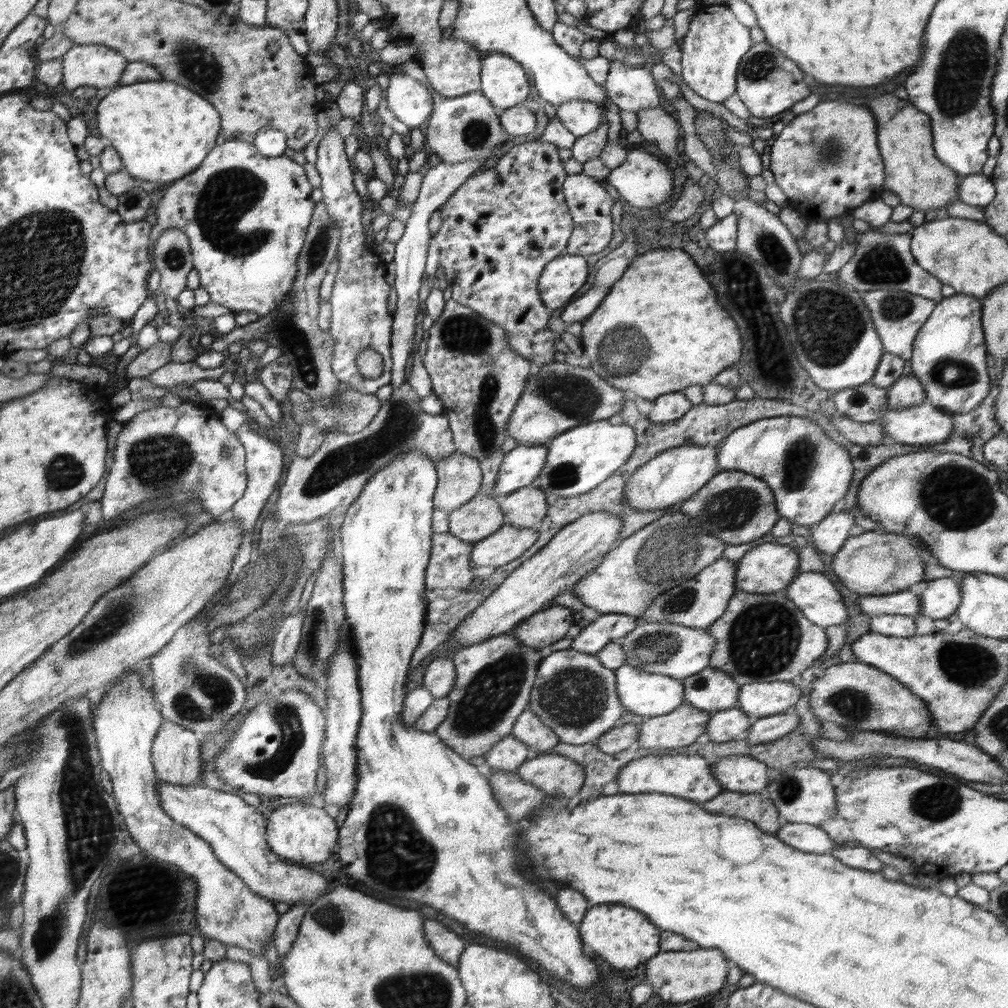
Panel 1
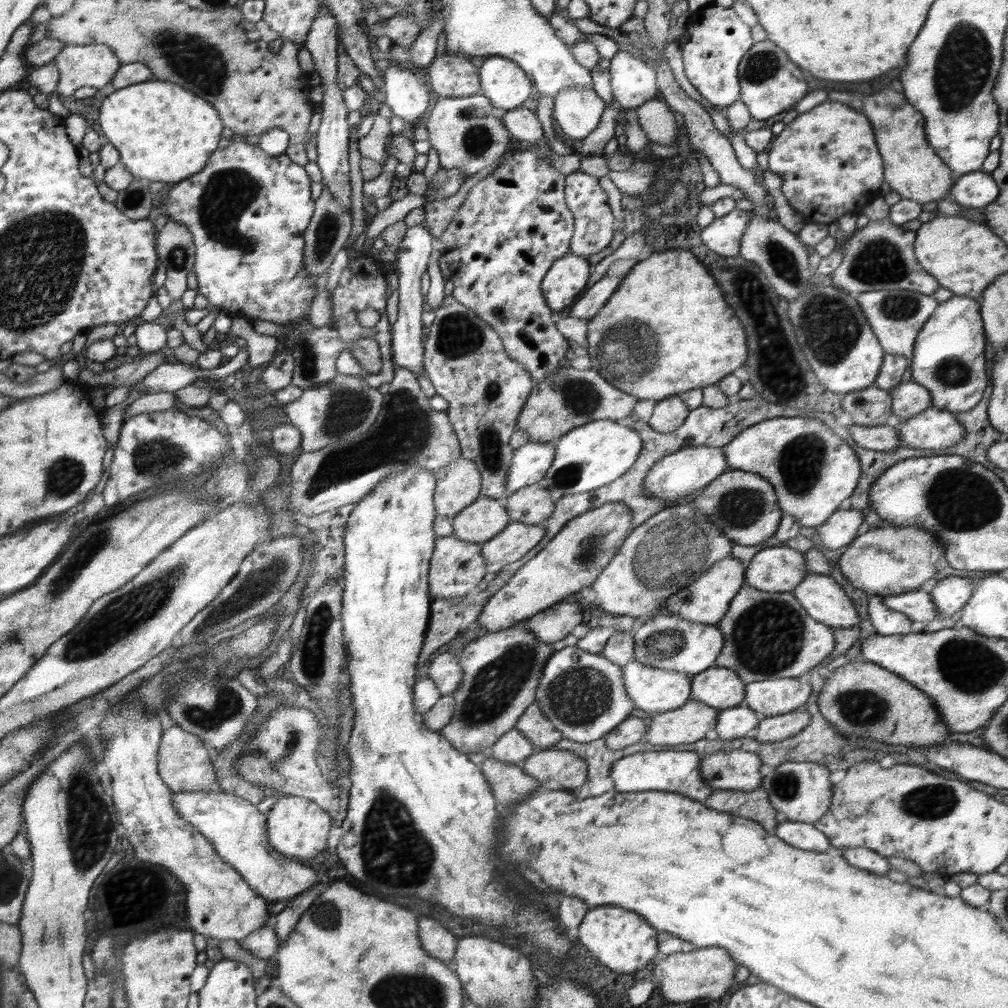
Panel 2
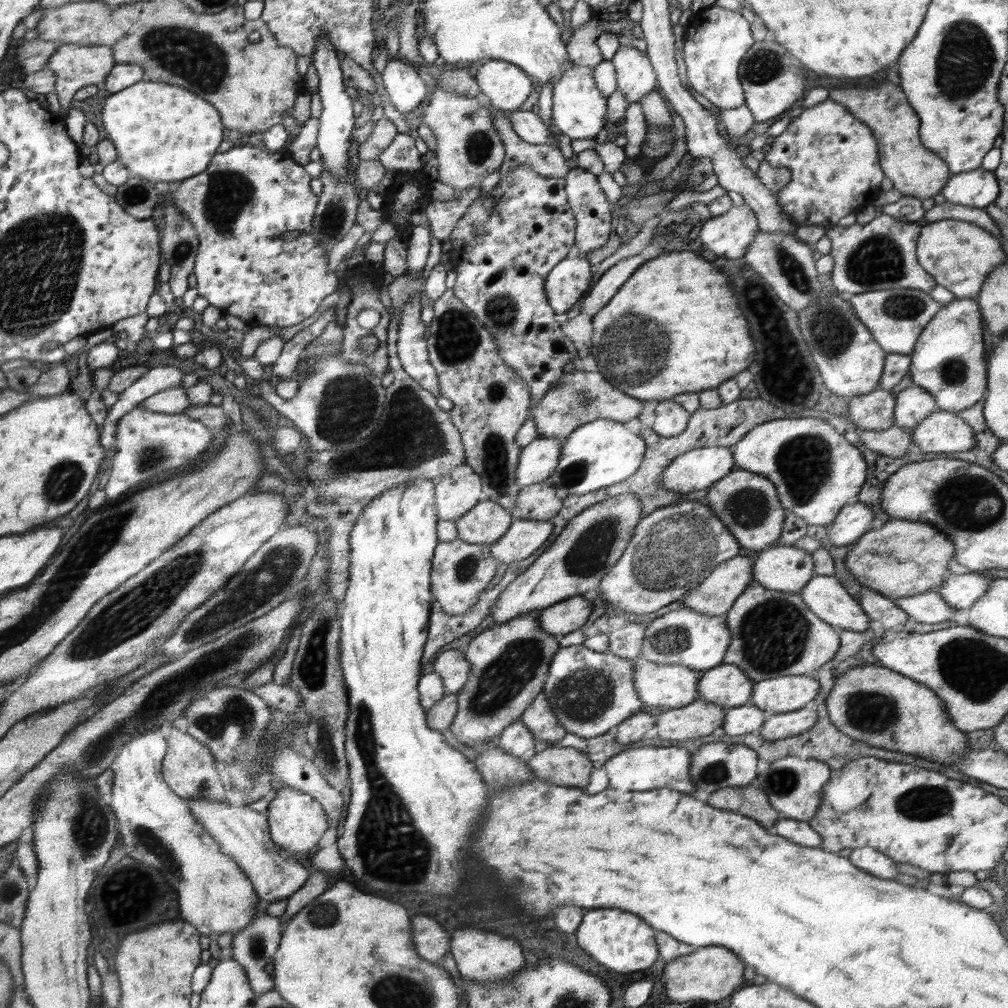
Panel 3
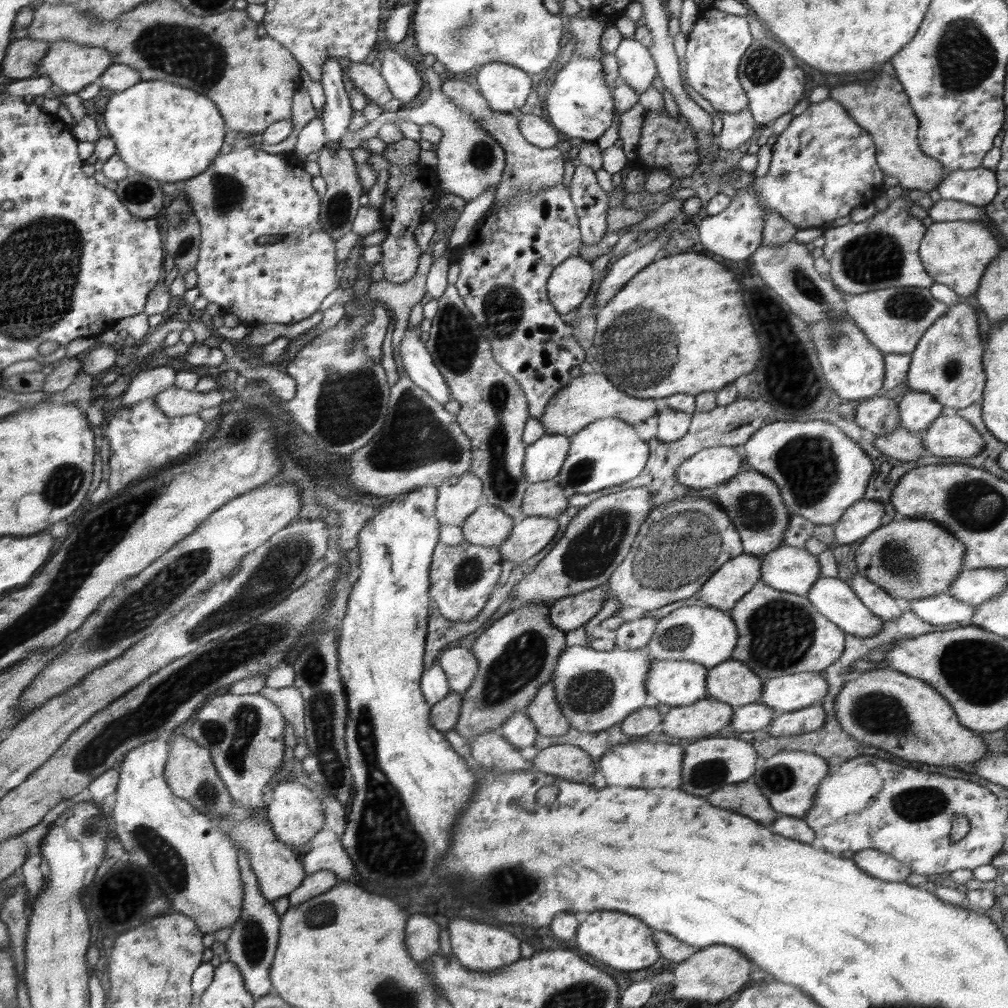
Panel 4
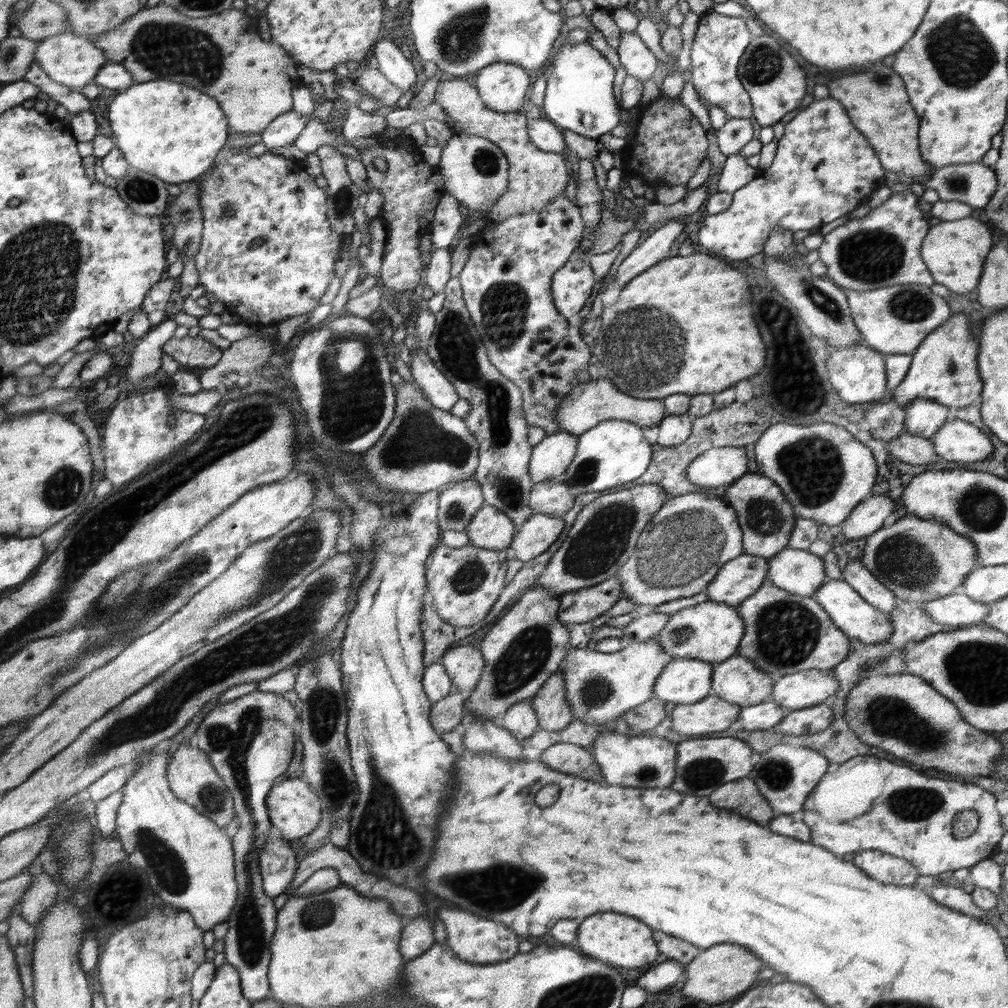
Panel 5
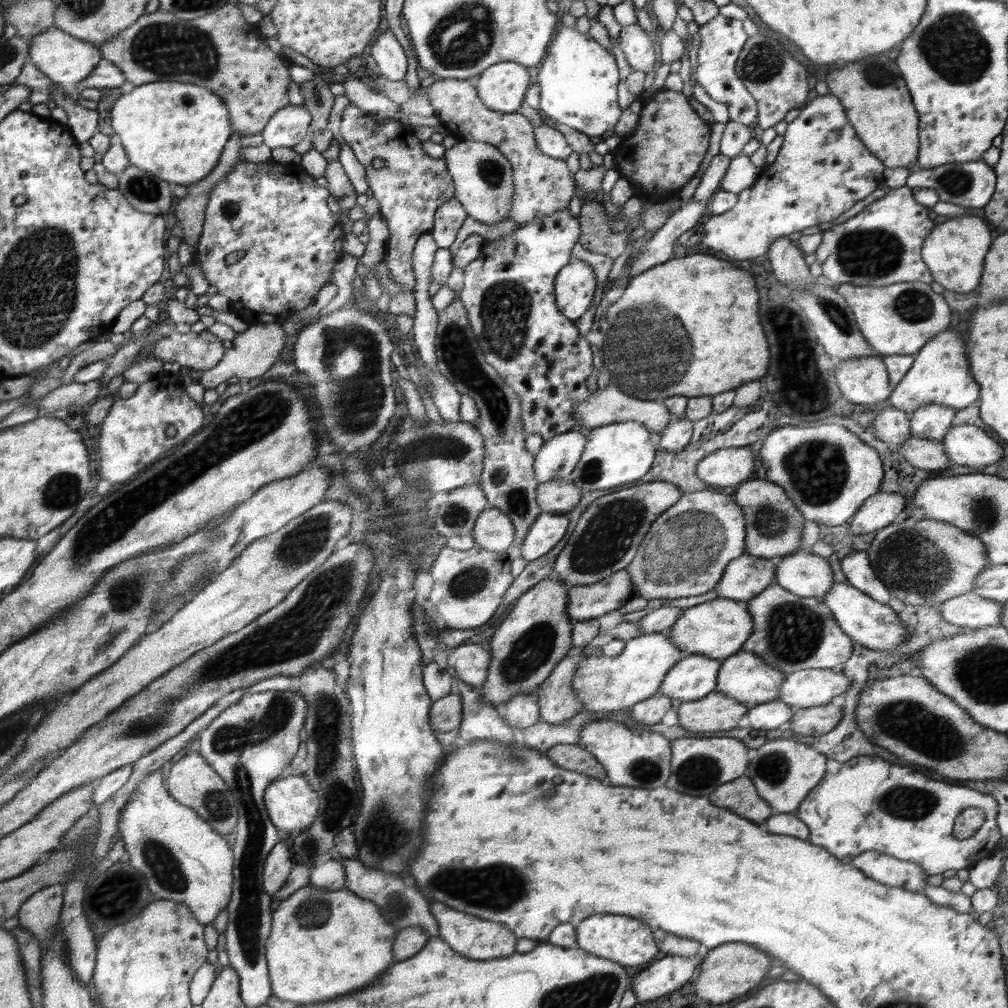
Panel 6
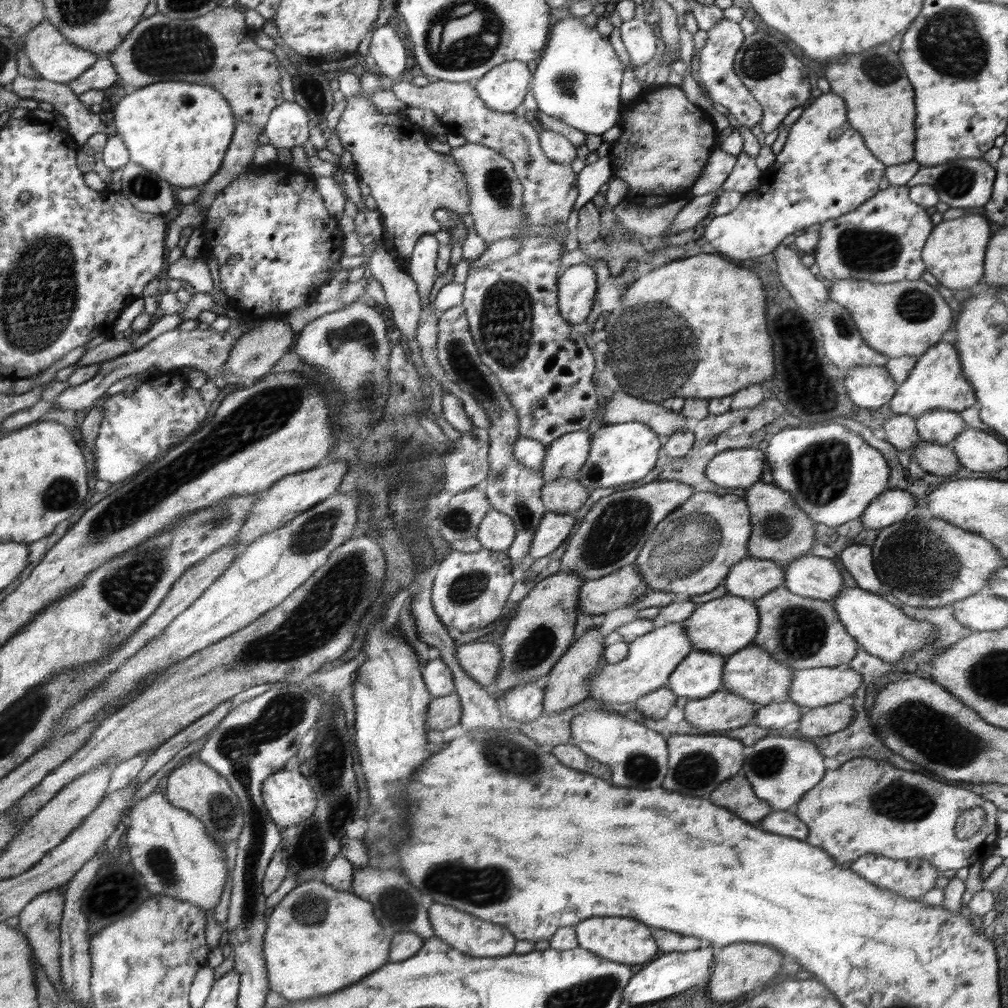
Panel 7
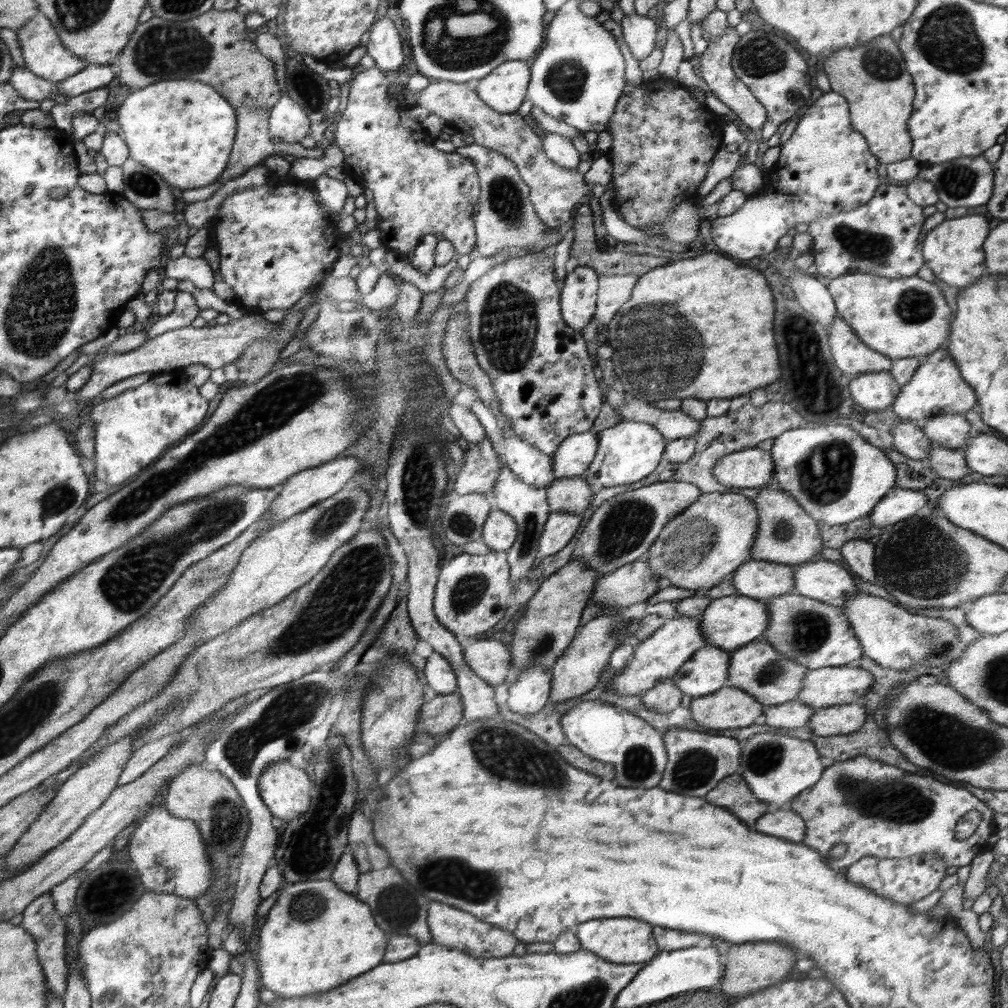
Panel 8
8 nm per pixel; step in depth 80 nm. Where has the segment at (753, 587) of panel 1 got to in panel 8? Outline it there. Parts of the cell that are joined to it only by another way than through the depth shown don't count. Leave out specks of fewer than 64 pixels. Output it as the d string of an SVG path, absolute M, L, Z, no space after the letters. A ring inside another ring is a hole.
M820 557L793 567L796 569L795 588L799 595L842 607L858 592L852 576L838 563Z

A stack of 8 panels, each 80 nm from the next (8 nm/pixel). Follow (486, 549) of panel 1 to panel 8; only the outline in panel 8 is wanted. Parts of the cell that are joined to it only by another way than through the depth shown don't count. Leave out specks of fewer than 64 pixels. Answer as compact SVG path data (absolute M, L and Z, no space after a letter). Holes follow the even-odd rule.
M552 510L549 518L546 519L545 530L541 534L538 553L548 557L569 546L580 532L583 524L581 515L559 513Z

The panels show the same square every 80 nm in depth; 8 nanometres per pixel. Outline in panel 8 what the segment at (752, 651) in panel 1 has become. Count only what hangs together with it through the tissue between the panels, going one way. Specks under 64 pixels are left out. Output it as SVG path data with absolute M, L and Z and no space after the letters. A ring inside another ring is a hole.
M797 592L774 596L766 600L769 608L769 628L762 640L773 645L786 658L814 670L822 667L841 667L864 655L849 617L842 607L826 604Z

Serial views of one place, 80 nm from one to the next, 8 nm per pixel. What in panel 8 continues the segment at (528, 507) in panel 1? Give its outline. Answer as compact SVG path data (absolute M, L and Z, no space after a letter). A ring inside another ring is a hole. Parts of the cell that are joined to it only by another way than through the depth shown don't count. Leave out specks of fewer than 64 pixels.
M570 477L552 481L545 491L549 507L554 512L580 515L594 498L593 487L582 477Z

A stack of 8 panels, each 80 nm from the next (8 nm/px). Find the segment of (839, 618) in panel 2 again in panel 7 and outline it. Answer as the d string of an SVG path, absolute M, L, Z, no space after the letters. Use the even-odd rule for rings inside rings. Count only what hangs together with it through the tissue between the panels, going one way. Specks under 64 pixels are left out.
M847 587L832 603L860 647L890 664L901 662L908 652L926 646L937 637L937 630L932 623L906 616L902 609L890 603L888 596L880 596L860 587Z

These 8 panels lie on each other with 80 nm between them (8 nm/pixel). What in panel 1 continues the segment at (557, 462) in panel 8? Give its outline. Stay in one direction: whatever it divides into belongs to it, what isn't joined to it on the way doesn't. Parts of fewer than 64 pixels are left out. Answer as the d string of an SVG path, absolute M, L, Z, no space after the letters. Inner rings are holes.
M547 444L518 445L506 453L494 492L507 495L531 485L543 471L548 454Z

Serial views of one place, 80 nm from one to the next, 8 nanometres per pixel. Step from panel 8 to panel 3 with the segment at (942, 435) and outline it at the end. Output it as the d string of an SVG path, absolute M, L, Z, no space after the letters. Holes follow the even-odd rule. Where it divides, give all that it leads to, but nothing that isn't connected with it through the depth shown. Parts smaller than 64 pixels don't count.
M914 384L900 391L895 399L895 425L905 429L918 427L926 417L939 410L934 397Z

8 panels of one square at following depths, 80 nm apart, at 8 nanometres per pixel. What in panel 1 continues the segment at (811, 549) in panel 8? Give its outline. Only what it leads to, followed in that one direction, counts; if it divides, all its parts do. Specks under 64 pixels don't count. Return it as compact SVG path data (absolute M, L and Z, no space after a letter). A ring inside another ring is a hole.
M720 470L700 491L675 508L696 519L706 532L728 545L747 545L762 538L780 517L770 484L744 471Z

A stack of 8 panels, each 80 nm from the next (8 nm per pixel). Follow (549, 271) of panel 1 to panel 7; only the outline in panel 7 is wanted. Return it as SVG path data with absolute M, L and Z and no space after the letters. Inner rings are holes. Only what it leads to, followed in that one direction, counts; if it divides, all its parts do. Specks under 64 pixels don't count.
M587 262L565 268L558 287L562 317L572 324L583 324L590 314L596 294L596 272Z

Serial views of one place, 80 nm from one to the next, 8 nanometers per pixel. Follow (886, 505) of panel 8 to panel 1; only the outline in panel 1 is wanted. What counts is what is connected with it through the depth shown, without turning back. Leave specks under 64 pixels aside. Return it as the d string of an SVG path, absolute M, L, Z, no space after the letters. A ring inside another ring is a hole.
M851 512L825 516L812 528L810 544L818 553L836 554L850 537L848 532L854 528L855 524L855 516Z

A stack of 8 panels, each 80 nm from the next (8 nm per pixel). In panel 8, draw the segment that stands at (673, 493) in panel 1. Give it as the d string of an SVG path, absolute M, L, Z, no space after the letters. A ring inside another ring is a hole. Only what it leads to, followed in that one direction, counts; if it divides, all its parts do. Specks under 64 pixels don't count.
M752 447L726 455L713 468L713 475L731 488L759 488L768 486L774 470L769 451Z

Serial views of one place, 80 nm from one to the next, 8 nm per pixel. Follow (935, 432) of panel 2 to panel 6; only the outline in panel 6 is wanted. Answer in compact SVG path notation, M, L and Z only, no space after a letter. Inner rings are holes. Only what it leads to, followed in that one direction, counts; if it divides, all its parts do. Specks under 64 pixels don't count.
M972 424L953 425L941 443L949 464L992 466L1005 455L998 442Z

